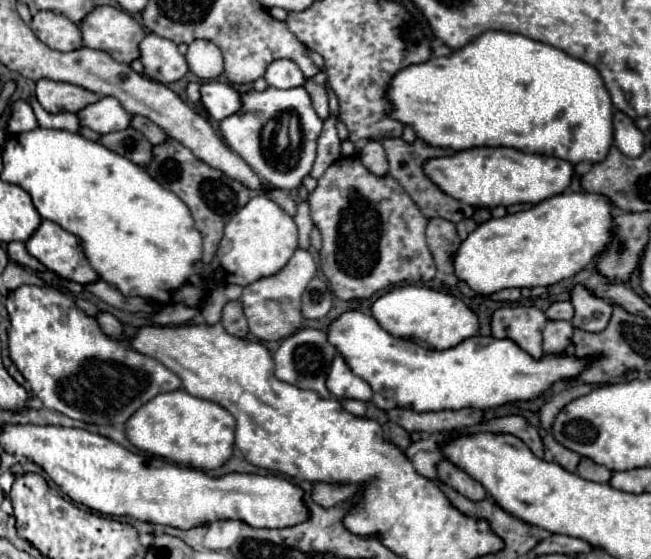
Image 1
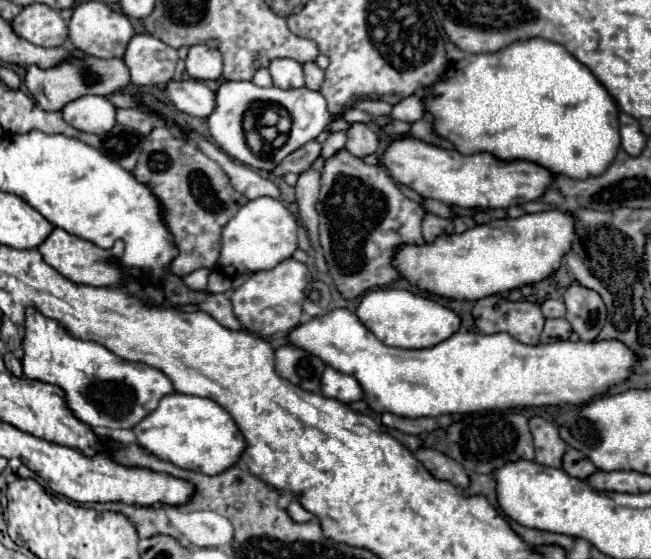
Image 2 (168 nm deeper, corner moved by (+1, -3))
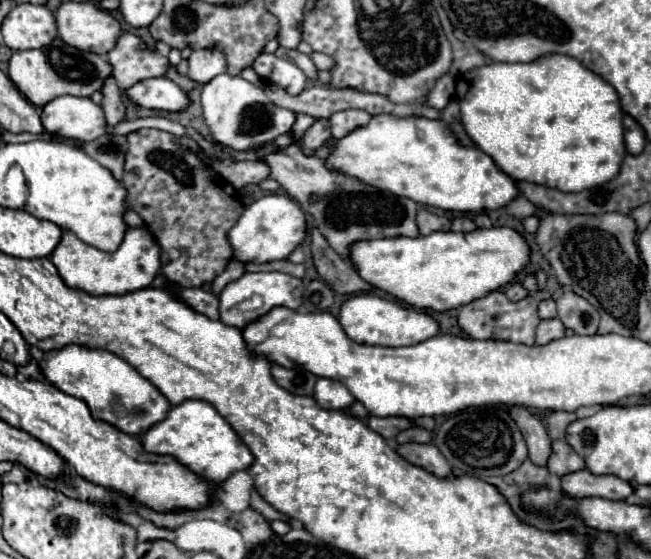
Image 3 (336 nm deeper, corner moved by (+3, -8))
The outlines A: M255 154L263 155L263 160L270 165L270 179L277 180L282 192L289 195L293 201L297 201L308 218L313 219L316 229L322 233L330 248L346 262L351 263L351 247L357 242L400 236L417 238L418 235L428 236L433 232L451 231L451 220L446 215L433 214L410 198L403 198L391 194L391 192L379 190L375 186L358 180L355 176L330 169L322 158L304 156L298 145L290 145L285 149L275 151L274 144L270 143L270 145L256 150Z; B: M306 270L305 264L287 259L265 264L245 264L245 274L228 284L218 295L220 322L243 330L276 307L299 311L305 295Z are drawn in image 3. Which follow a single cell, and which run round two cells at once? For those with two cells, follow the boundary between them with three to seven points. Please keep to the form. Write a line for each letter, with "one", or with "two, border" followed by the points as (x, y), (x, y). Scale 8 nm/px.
A: two, border (420, 206), (416, 213), (416, 227), (419, 234)
B: two, border (245, 273), (277, 270), (303, 279)

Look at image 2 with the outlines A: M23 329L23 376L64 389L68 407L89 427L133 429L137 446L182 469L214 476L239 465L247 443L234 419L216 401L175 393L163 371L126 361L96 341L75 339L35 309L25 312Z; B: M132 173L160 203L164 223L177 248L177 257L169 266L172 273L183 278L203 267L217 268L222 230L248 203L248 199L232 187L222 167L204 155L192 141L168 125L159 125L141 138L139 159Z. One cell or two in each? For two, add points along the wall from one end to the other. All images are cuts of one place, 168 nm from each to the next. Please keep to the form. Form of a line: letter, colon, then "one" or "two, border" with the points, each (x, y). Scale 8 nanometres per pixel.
A: two, border (174, 392), (171, 391), (166, 394), (132, 428)
B: one

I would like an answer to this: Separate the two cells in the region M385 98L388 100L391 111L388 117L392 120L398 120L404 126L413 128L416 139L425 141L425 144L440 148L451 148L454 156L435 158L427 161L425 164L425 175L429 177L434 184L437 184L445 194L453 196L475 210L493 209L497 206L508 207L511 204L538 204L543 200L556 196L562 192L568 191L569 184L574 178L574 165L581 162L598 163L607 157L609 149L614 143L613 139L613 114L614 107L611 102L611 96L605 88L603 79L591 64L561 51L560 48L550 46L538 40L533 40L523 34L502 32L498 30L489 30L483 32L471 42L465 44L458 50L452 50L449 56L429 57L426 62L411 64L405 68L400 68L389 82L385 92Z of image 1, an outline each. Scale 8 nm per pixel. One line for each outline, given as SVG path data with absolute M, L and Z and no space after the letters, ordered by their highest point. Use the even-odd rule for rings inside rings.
M489 30L488 32L483 32L477 38L473 38L471 42L468 42L458 50L452 50L449 56L432 56L426 62L400 68L391 78L385 92L385 98L391 106L388 117L401 122L403 127L409 126L413 128L416 139L425 141L425 144L434 147L451 148L456 153L462 152L462 150L470 150L470 148L508 147L515 148L520 152L561 158L562 160L567 160L570 164L576 165L585 161L590 163L601 162L607 157L607 153L614 143L612 123L614 107L599 71L591 64L587 64L583 60L578 60L567 54L567 52L561 51L560 48L533 40L533 38L523 36L523 34Z
M479 147L462 150L454 156L435 158L425 164L425 175L445 194L475 210L493 209L511 204L538 204L568 191L574 178L574 164L567 160L520 152L508 147Z

